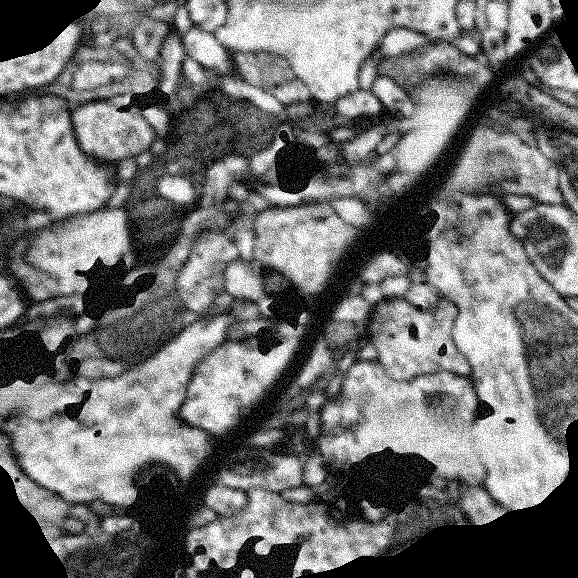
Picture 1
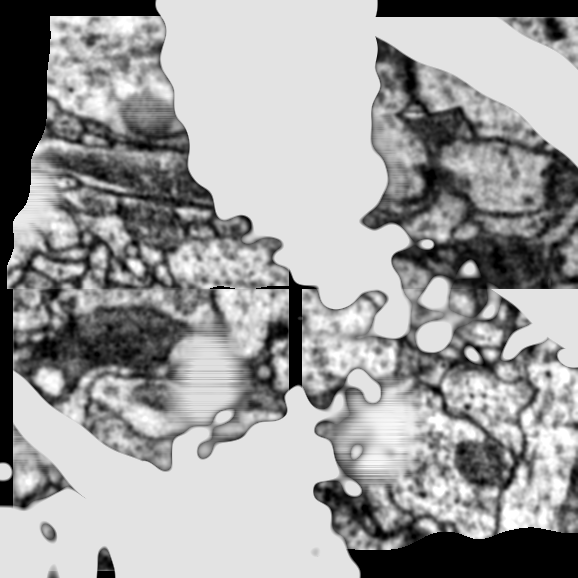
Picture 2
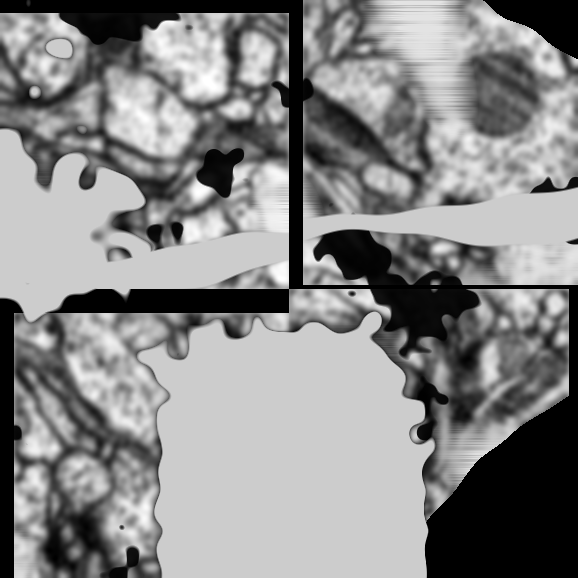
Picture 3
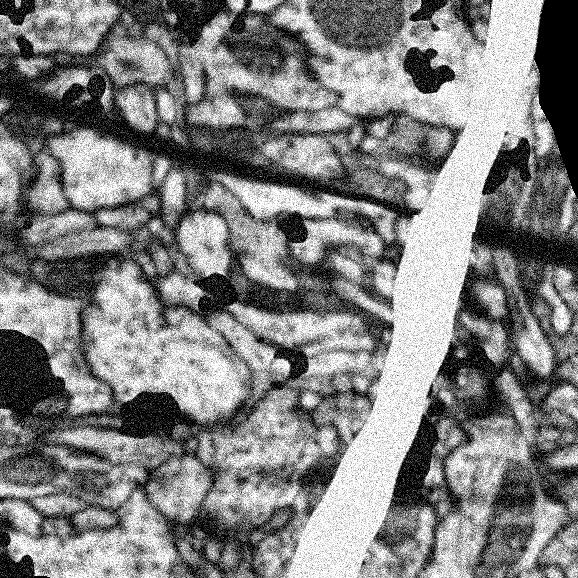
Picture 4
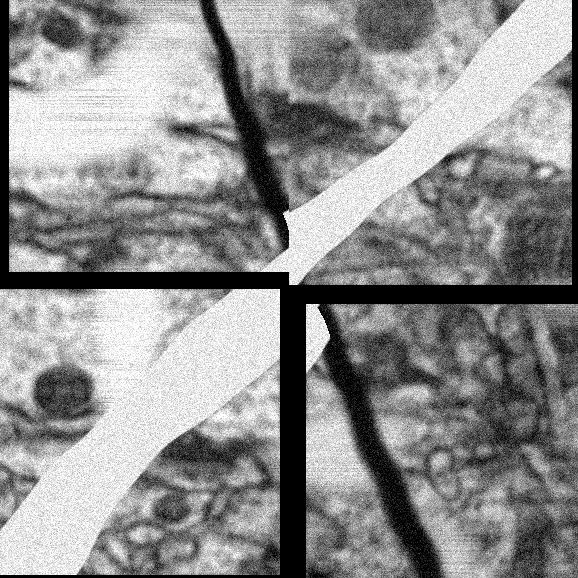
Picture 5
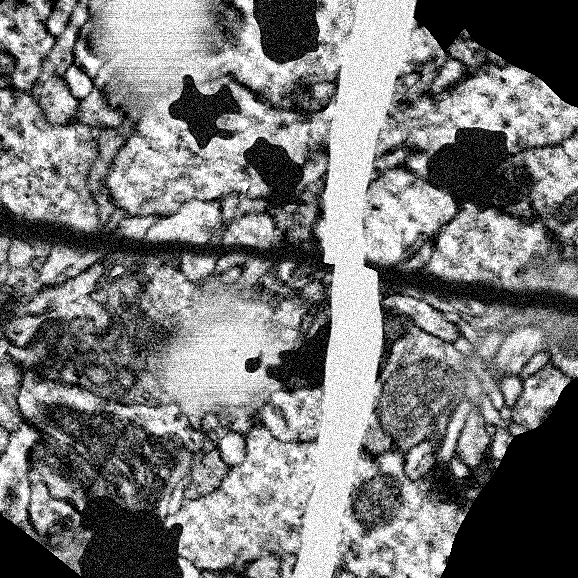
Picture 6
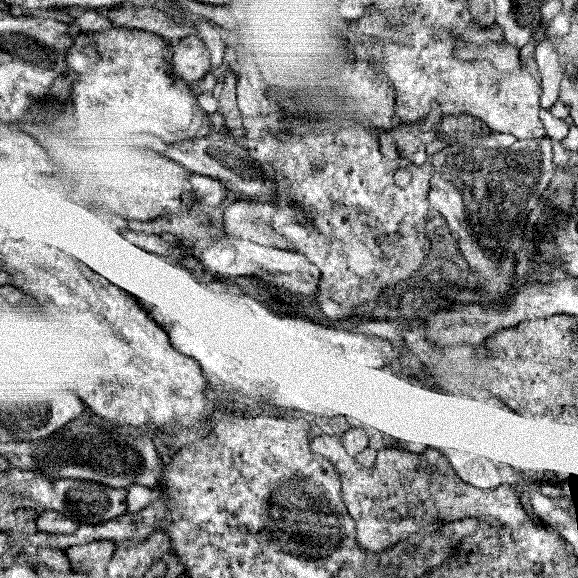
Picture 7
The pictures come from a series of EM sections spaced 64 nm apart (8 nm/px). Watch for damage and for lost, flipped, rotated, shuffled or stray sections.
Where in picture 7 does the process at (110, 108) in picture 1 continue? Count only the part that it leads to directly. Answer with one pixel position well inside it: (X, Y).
(191, 58)

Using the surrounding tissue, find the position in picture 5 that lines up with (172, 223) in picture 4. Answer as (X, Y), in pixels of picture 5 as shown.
(251, 213)

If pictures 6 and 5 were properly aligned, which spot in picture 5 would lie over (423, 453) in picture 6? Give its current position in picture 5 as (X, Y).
(335, 15)

